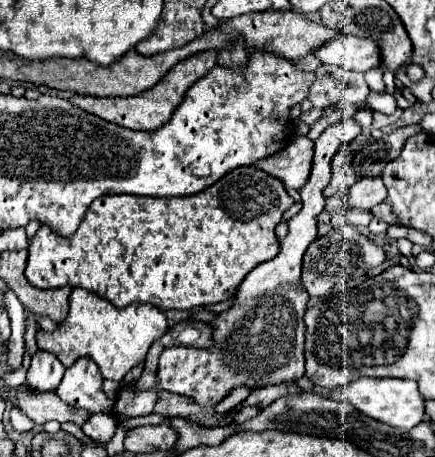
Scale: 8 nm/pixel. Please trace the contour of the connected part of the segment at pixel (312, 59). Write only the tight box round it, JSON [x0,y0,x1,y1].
[294,54,320,72]

